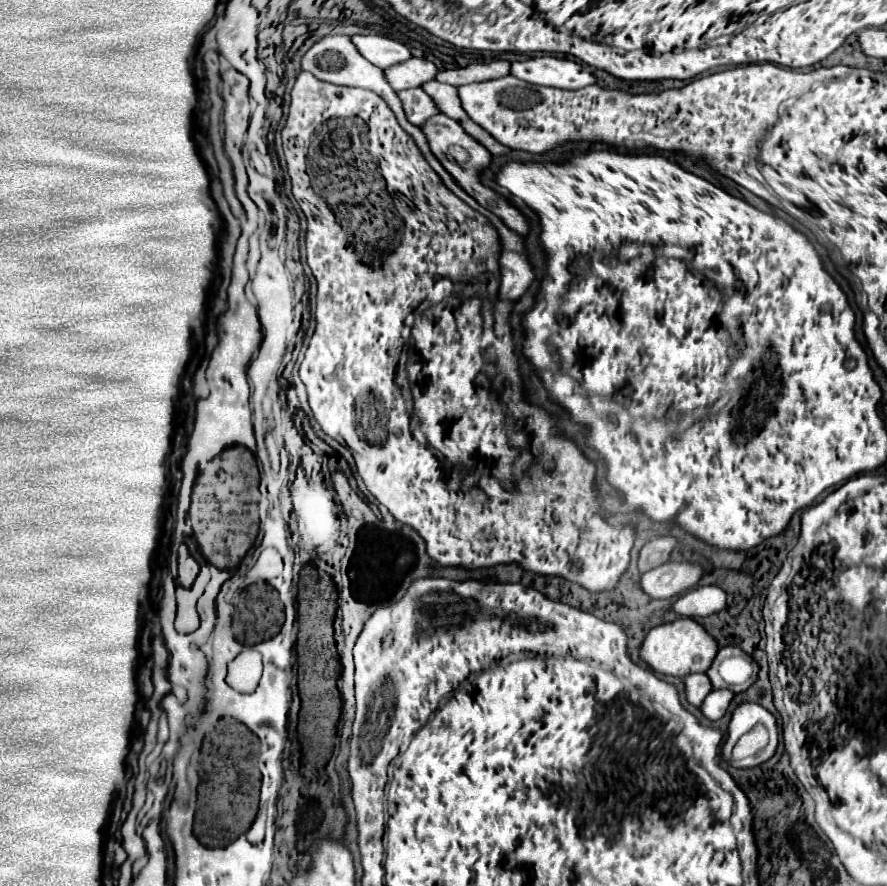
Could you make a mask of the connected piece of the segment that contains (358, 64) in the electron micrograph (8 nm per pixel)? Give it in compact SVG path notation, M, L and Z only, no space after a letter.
M326 36L322 38L320 42L316 42L302 58L302 70L308 70L312 72L316 78L320 80L326 80L326 82L332 82L332 84L340 84L340 86L356 86L356 88L366 88L366 90L372 90L376 94L380 94L386 104L392 108L392 112L396 114L400 126L420 144L428 146L428 138L424 138L420 126L412 126L404 114L404 108L402 108L402 102L396 94L396 90L392 90L392 86L388 86L388 80L384 78L384 70L372 66L372 62L368 62L362 54L356 52L356 46L352 46L352 38L350 36Z

